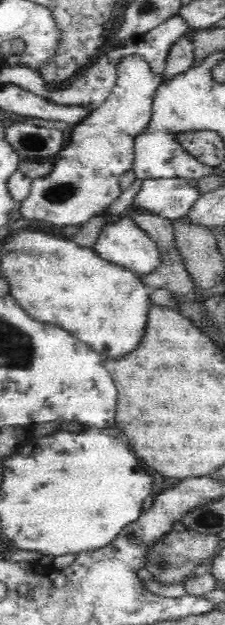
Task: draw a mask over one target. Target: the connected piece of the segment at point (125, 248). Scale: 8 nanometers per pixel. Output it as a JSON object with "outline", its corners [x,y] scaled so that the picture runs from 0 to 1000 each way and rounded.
{"outline":[[[533,346],[502,349],[462,362],[427,390],[413,394],[418,403],[462,416],[516,422],[596,438],[667,440],[680,434],[707,432],[724,426],[720,405],[702,400],[702,389],[649,376],[591,349]]]}

